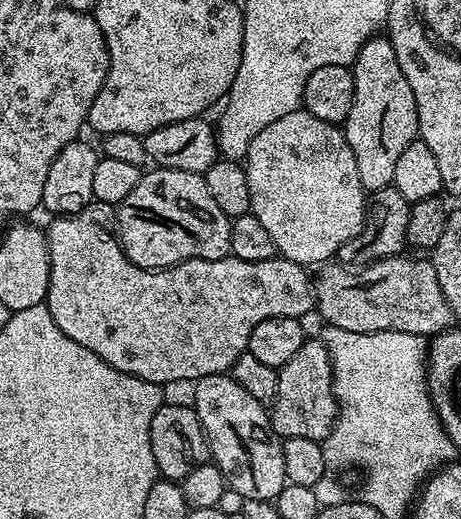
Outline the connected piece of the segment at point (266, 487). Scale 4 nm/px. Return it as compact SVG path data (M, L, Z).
M232 375L205 376L192 385L193 401L191 407L196 412L201 428L209 443L209 454L212 463L225 476L225 483L230 489L237 491L242 501L272 500L276 501L287 483L283 470L282 437L273 428L273 422L266 405L255 402L239 382L233 380Z

